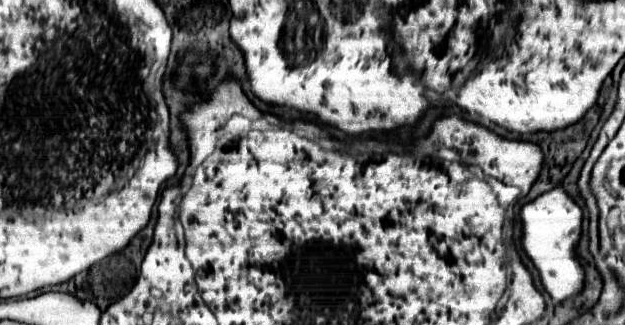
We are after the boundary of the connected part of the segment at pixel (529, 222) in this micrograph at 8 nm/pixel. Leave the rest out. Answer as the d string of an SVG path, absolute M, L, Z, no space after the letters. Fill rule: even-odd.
M557 186L535 200L527 202L521 212L521 248L533 262L543 282L543 288L555 302L563 302L565 298L577 294L583 288L583 268L575 258L575 244L581 234L581 208L567 196L567 192Z

